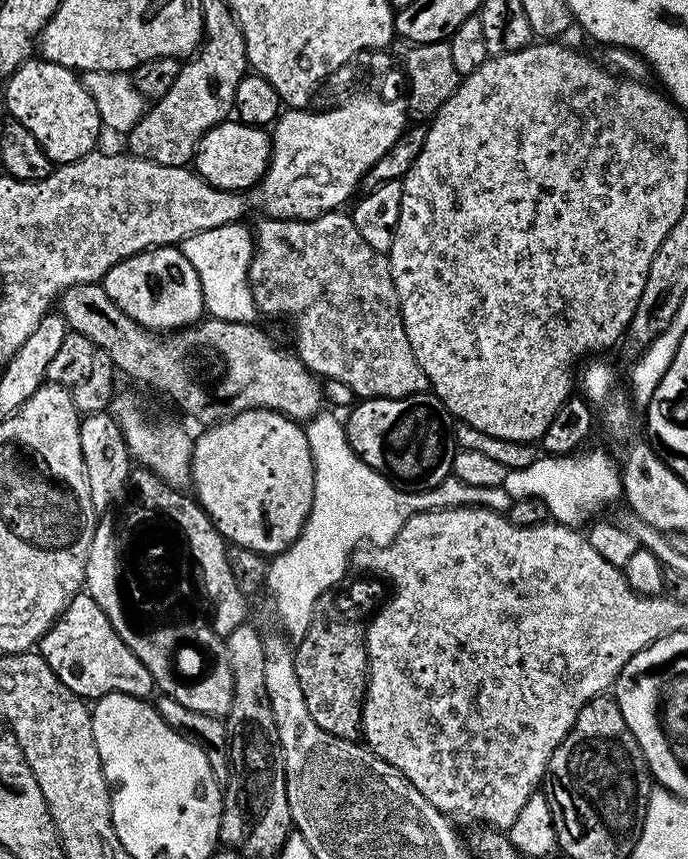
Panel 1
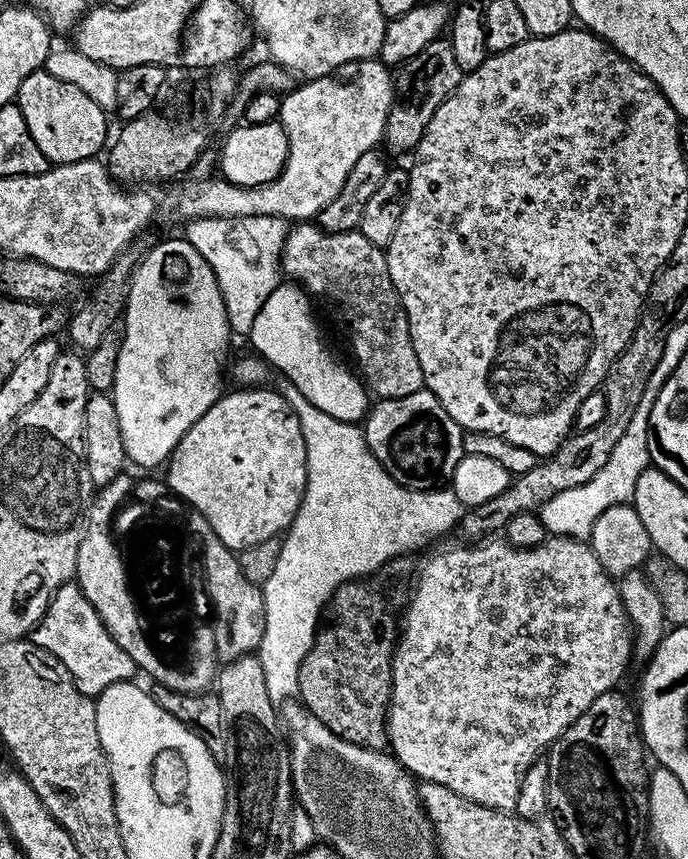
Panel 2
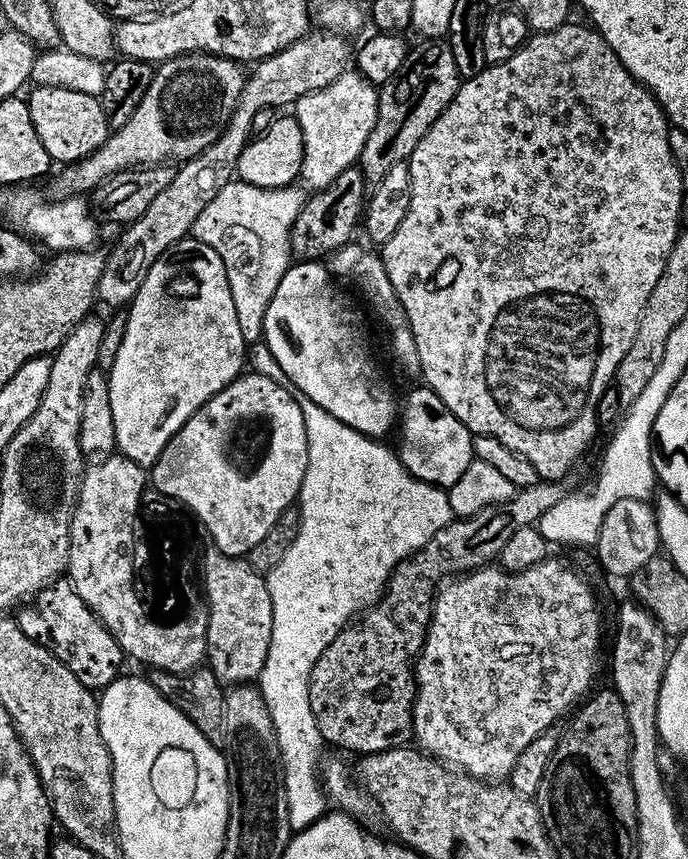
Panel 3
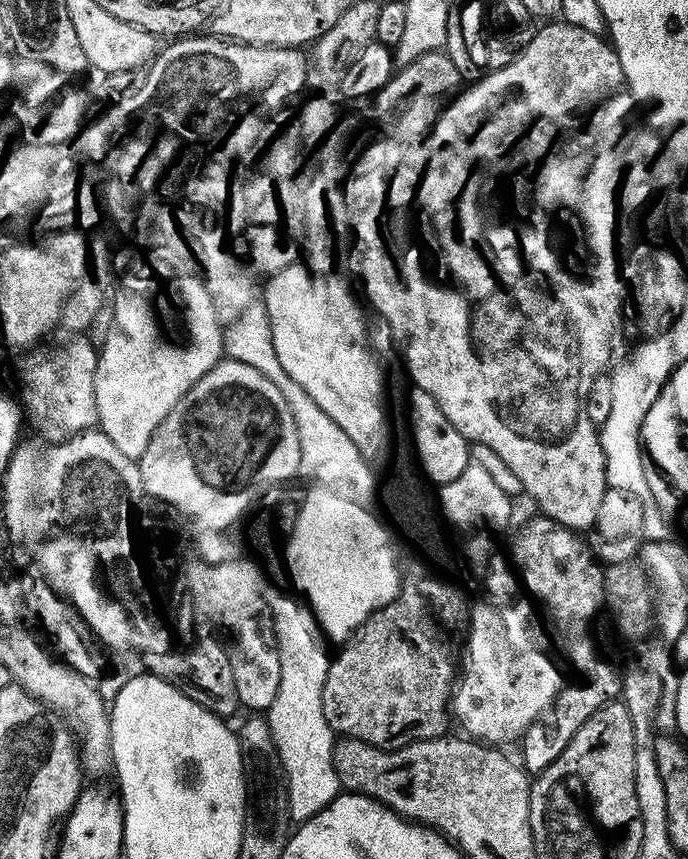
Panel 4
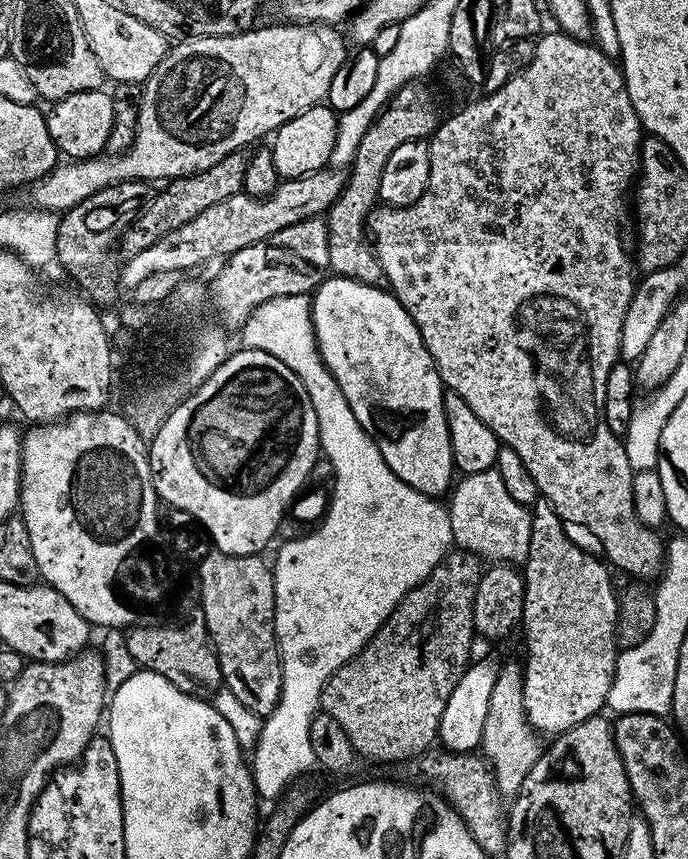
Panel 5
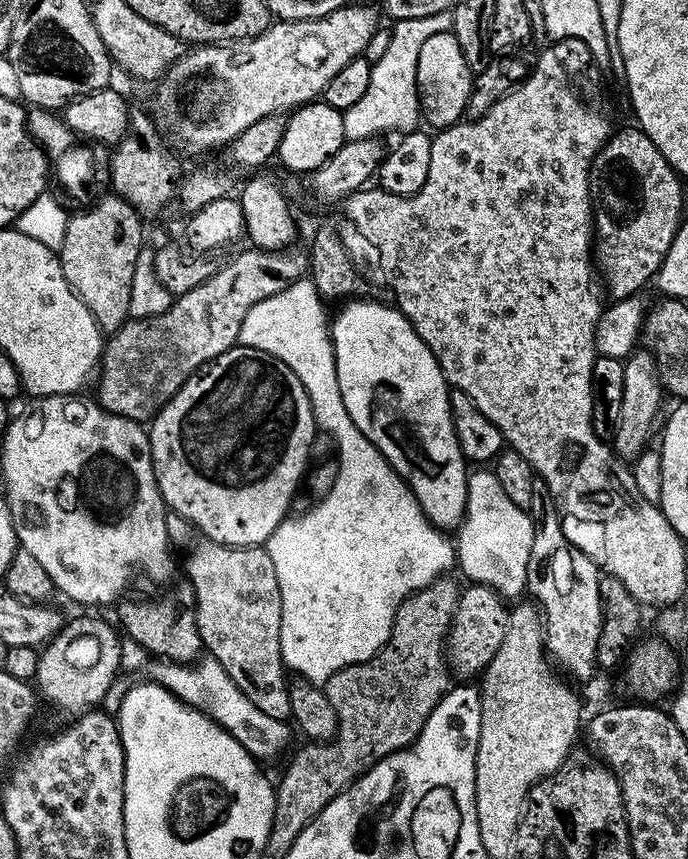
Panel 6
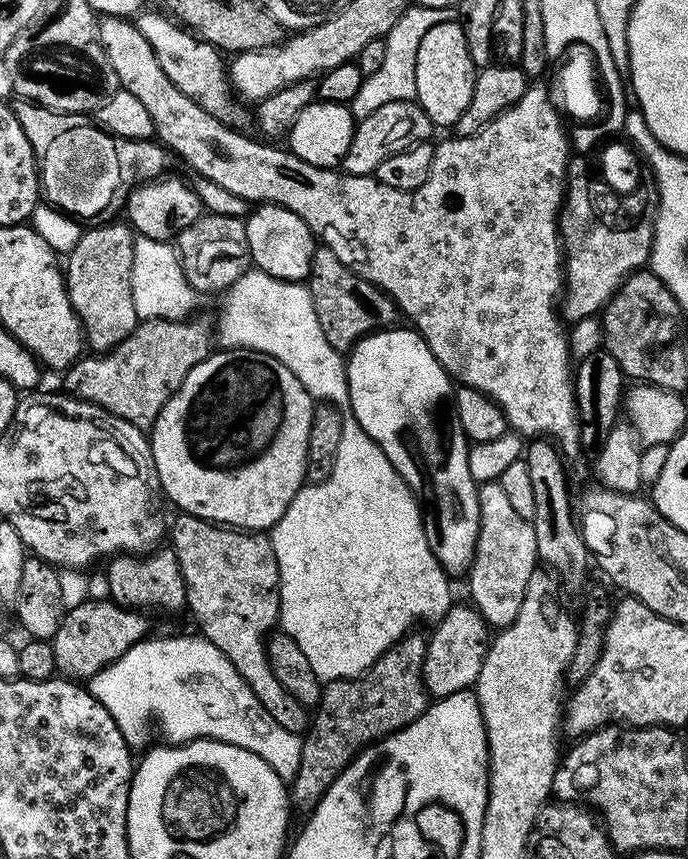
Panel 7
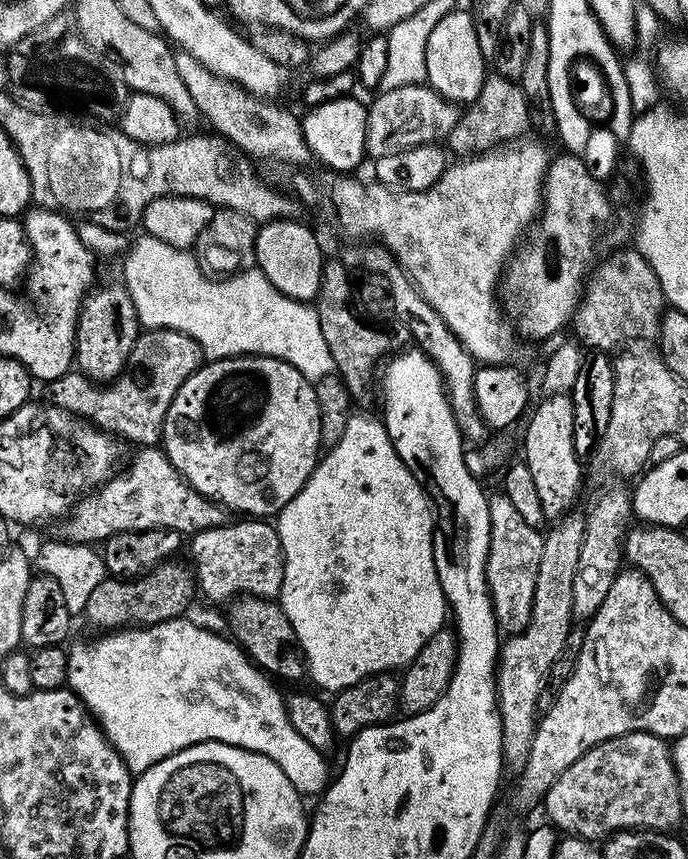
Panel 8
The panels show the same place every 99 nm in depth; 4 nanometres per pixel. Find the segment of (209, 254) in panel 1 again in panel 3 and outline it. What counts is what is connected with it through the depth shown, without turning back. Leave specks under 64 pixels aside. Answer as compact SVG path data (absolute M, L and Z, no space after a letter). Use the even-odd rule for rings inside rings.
M233 182L218 190L214 202L198 214L190 236L198 242L206 242L210 250L222 258L222 266L226 266L226 278L230 282L230 294L234 294L234 311L238 314L238 330L242 330L242 338L246 342L256 342L264 334L264 315L266 306L270 306L270 298L274 298L274 290L278 290L278 282L282 282L284 269L289 267L288 235L293 235L296 219L306 203L306 196L299 187L259 188L253 184Z

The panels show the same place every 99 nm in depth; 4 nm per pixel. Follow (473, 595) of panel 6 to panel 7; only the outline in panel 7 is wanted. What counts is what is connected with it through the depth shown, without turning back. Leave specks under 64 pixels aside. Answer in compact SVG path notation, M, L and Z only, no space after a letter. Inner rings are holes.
M454 602L446 614L435 621L436 628L427 637L428 649L424 659L424 683L429 697L439 698L471 689L482 670L482 662L488 653L490 625L479 609L471 603Z

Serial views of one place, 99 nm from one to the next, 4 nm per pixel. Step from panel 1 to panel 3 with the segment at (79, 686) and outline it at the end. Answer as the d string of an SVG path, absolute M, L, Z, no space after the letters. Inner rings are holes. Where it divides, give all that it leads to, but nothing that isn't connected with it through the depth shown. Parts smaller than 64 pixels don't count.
M57 578L47 584L40 592L36 593L31 602L25 603L15 613L14 619L20 625L22 634L26 634L26 638L38 642L47 652L53 652L72 671L74 678L78 678L78 682L82 682L82 686L93 690L103 690L117 676L121 675L120 663L125 663L126 660L124 651L120 649L118 642L110 634L110 630L106 630L103 622L92 613L90 606L78 596L70 579Z

